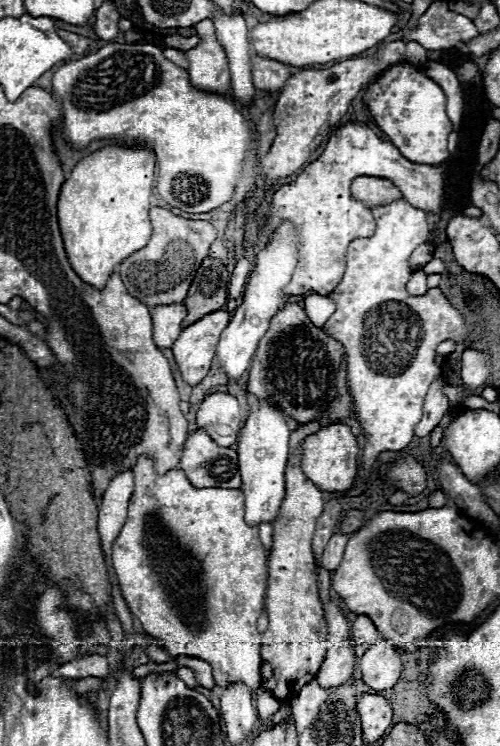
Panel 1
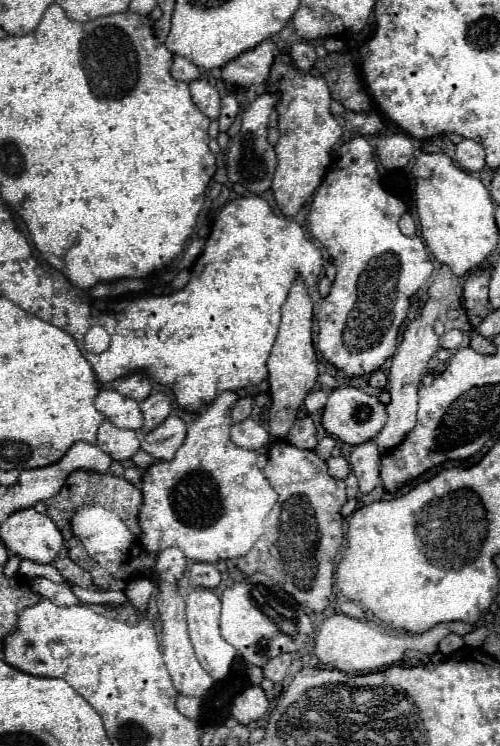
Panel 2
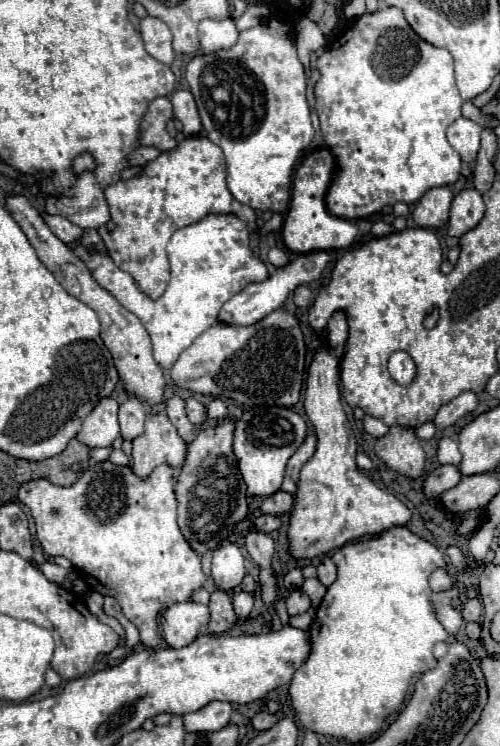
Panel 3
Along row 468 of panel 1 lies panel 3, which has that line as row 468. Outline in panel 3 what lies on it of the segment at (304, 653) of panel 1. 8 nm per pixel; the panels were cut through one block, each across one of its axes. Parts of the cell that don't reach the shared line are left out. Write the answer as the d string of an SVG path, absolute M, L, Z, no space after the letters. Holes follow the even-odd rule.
M308 434L306 440L304 440L304 444L292 454L292 458L288 460L288 466L286 466L286 474L288 474L294 482L298 482L300 468L314 456L314 452L316 452L316 436L314 436L314 434Z

